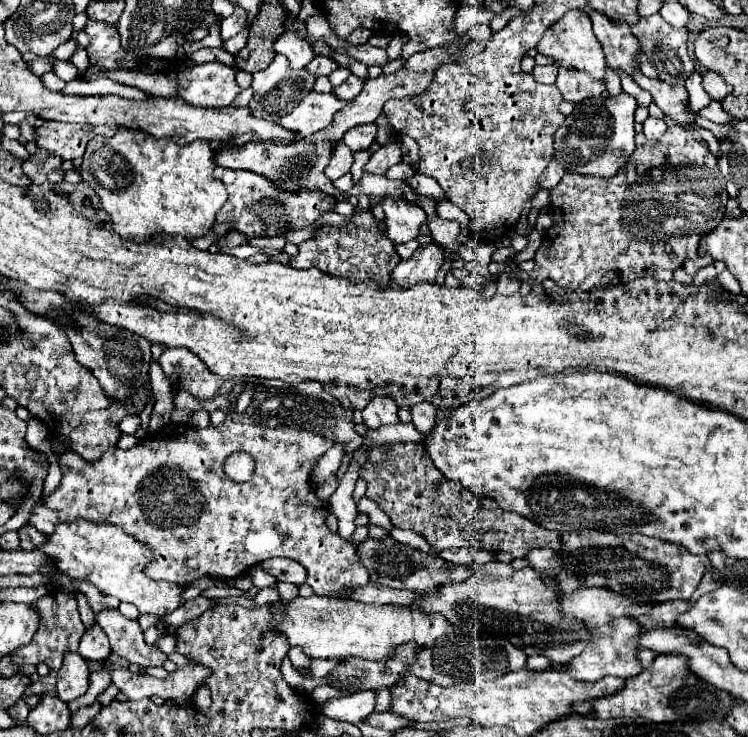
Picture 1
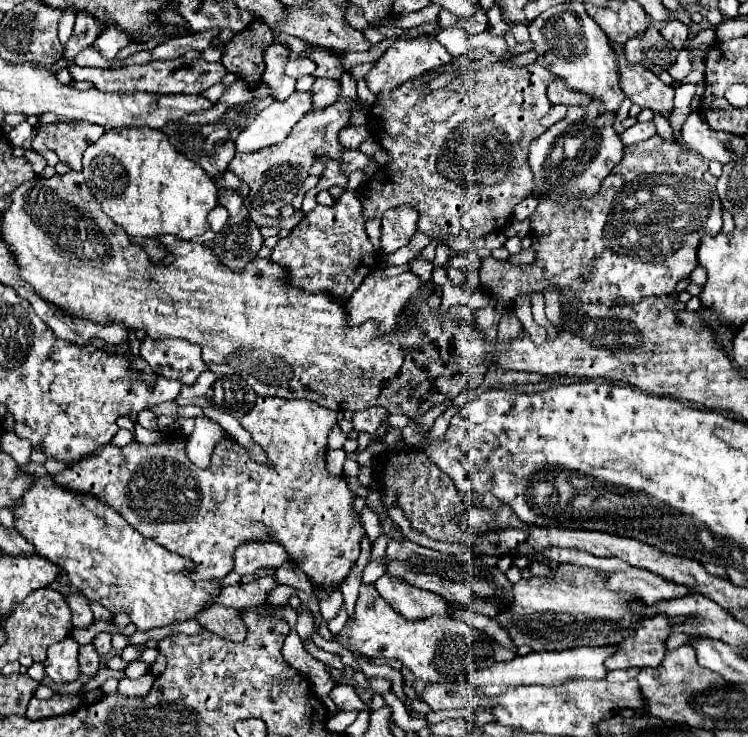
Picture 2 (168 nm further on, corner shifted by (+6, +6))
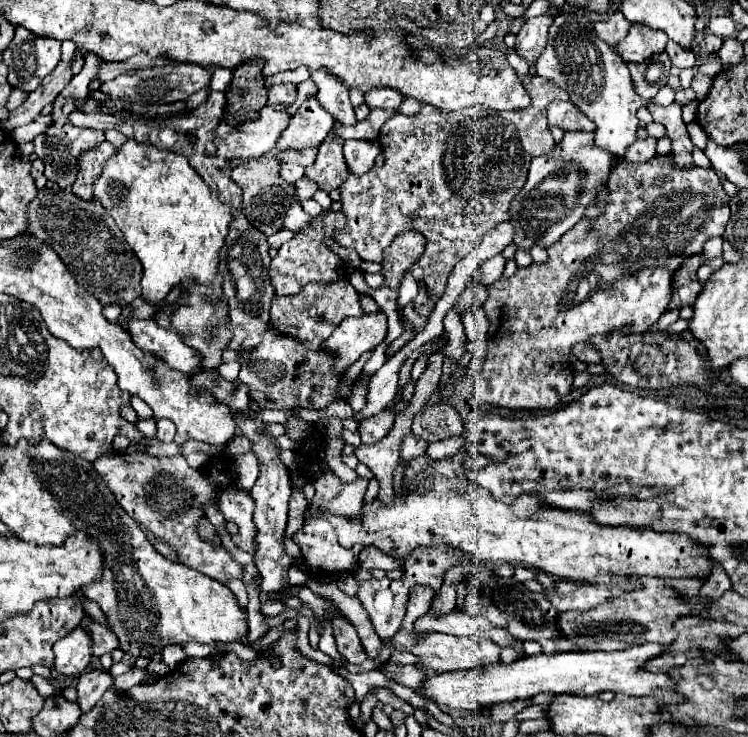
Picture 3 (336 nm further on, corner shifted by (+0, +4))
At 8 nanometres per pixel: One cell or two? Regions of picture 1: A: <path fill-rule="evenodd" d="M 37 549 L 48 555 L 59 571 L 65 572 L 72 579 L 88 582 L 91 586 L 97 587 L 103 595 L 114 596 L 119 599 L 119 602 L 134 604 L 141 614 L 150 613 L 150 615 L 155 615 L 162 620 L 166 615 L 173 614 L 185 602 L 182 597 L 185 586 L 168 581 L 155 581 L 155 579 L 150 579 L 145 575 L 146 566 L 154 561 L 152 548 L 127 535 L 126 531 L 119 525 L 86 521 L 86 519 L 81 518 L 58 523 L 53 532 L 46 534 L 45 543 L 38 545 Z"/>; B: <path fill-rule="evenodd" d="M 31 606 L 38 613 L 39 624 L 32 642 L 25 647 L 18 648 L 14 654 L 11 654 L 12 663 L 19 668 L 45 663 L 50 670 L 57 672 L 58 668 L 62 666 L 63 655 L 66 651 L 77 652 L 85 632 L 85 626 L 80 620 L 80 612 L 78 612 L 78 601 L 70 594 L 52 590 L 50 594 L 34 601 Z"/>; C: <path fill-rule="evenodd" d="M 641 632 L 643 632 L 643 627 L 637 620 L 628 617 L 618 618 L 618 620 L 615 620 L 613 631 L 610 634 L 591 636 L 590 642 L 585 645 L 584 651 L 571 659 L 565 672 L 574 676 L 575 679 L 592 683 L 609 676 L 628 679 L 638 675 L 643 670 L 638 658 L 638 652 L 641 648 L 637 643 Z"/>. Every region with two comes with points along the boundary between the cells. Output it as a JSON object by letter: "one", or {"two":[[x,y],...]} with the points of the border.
{"A":"one","B":"one","C":"one"}

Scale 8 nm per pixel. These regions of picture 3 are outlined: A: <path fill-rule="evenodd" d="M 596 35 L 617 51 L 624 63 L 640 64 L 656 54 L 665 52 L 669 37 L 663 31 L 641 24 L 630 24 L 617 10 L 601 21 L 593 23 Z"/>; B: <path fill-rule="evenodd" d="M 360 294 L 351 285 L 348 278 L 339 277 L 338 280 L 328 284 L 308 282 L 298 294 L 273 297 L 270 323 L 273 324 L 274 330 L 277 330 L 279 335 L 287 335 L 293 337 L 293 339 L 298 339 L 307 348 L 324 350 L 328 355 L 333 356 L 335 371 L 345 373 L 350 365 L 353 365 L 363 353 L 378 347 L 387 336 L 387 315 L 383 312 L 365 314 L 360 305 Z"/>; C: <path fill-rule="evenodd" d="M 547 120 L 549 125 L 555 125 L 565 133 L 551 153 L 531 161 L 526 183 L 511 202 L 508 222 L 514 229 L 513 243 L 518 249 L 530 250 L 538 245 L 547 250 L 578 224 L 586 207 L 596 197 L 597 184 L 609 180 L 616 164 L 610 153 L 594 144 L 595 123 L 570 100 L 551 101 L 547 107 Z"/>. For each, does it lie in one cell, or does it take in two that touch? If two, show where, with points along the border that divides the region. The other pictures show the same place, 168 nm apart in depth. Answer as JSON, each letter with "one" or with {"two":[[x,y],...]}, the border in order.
{"A":{"two":[[631,24],[625,36],[616,45],[617,50]]},"B":{"two":[[365,314],[344,318],[318,348]]},"C":{"two":[[565,132],[580,131],[594,132]]}}

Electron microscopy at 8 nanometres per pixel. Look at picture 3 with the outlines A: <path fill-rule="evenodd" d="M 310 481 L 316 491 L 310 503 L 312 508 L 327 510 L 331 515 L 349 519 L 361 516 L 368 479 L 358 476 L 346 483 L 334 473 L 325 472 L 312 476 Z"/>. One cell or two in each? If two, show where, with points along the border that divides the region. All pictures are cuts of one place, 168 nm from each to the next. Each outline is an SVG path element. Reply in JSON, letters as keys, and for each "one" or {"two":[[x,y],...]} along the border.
{"A":"one"}

